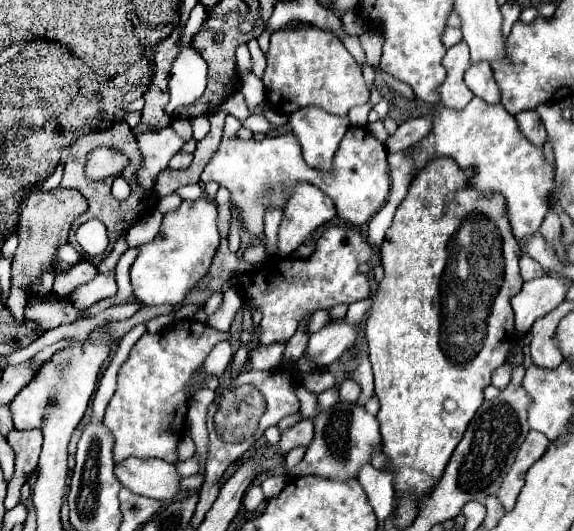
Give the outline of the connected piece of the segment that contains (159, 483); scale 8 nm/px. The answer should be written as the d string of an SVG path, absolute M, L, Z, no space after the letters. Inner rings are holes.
M126 458L116 462L114 474L124 488L140 496L168 502L180 492L176 466L158 458Z

